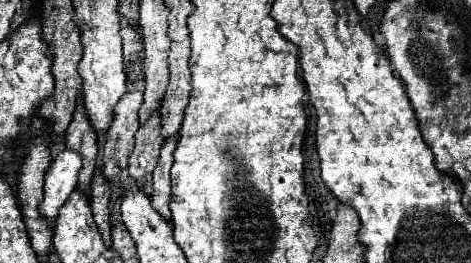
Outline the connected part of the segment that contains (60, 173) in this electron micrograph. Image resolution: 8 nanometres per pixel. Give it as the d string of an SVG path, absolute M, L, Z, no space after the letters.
M70 149L60 151L54 157L52 165L48 167L44 179L44 199L38 205L38 211L50 227L54 227L60 207L68 201L68 195L76 189L80 167L82 167L80 155Z

